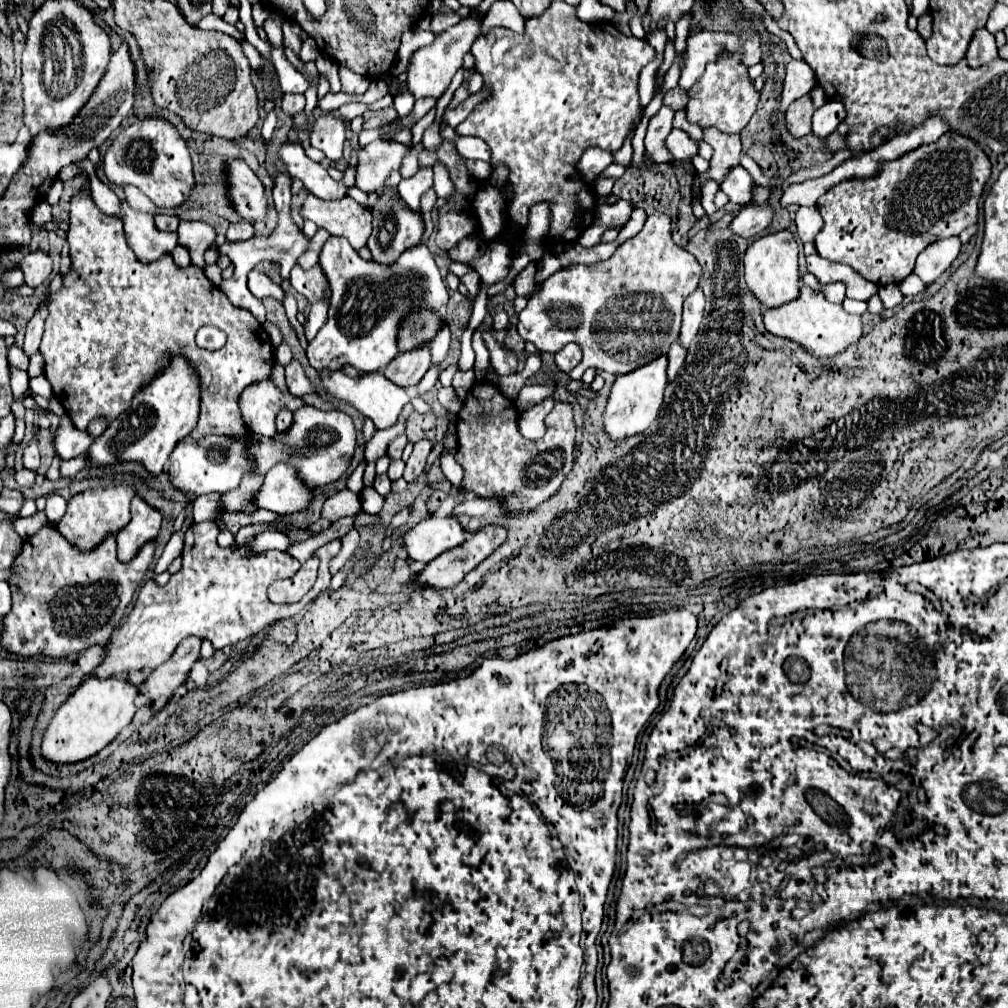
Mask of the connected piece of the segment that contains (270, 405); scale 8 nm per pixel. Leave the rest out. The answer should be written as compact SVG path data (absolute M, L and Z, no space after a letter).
M256 382L244 390L240 396L240 410L244 414L244 422L248 428L260 436L274 438L276 436L276 416L280 410L296 412L306 406L306 402L290 392L280 392L274 382Z

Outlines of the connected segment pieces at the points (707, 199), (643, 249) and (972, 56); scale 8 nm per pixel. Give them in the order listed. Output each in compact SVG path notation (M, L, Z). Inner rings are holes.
M706 182L702 186L702 206L712 206L714 204L714 196L718 192L718 184L716 182Z
M658 212L648 216L642 232L624 242L612 258L596 262L592 266L574 264L570 268L558 270L556 274L552 274L552 278L546 278L542 290L534 294L528 306L518 314L516 330L540 352L556 354L570 342L578 344L584 354L582 374L588 368L604 370L614 376L630 374L636 368L656 360L658 356L668 354L672 342L678 338L682 304L688 294L698 288L700 272L702 268L698 260L672 240L672 218Z
M978 30L968 46L968 52L966 52L966 60L968 60L968 66L970 68L978 68L982 64L988 64L992 62L994 58L998 58L998 50L996 50L996 42L994 42L994 36L988 34L988 30Z

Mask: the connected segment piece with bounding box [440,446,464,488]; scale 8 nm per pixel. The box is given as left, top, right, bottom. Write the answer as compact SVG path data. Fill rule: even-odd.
M454 446L450 452L442 452L442 454L440 454L440 468L442 468L444 476L446 476L456 488L460 488L462 478L464 478L464 470L462 470L462 466L454 460L454 454L456 454L456 446Z

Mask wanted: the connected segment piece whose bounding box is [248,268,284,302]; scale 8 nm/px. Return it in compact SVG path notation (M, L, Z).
M254 268L248 274L248 288L256 298L270 296L270 298L276 298L278 302L284 302L284 290L276 282L272 282L264 272L260 272L258 268Z

